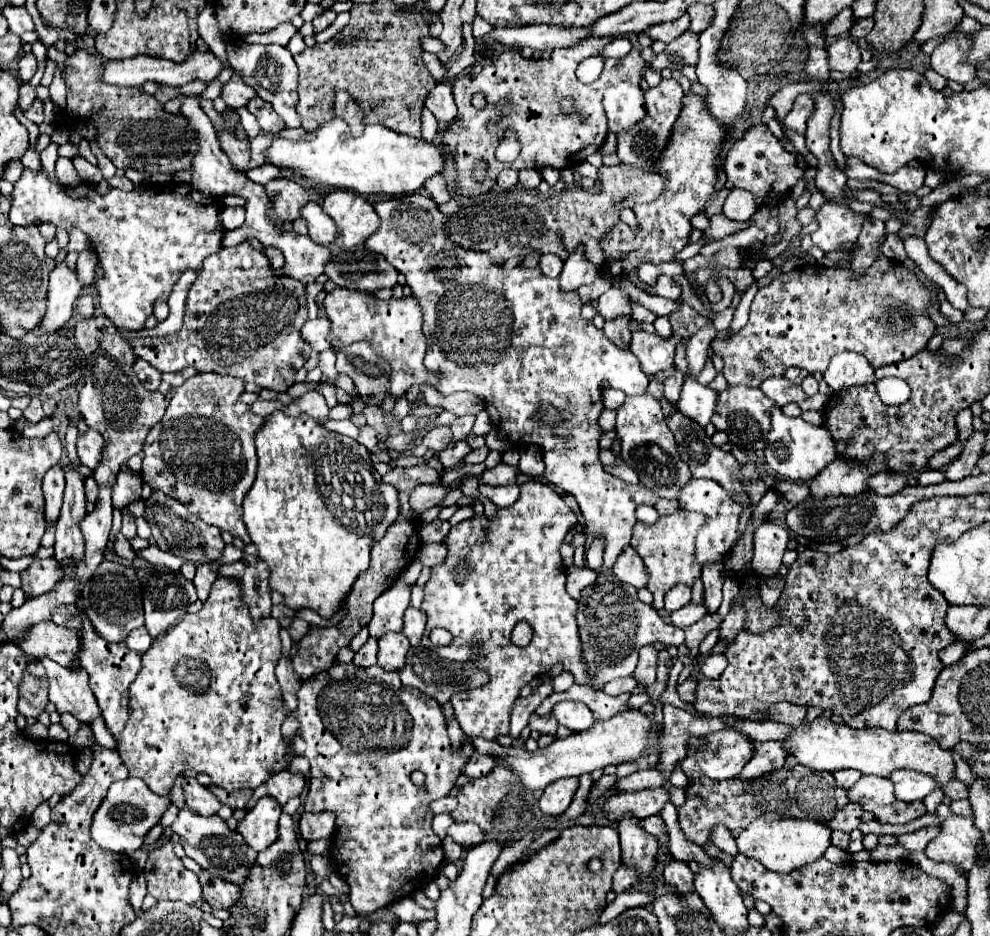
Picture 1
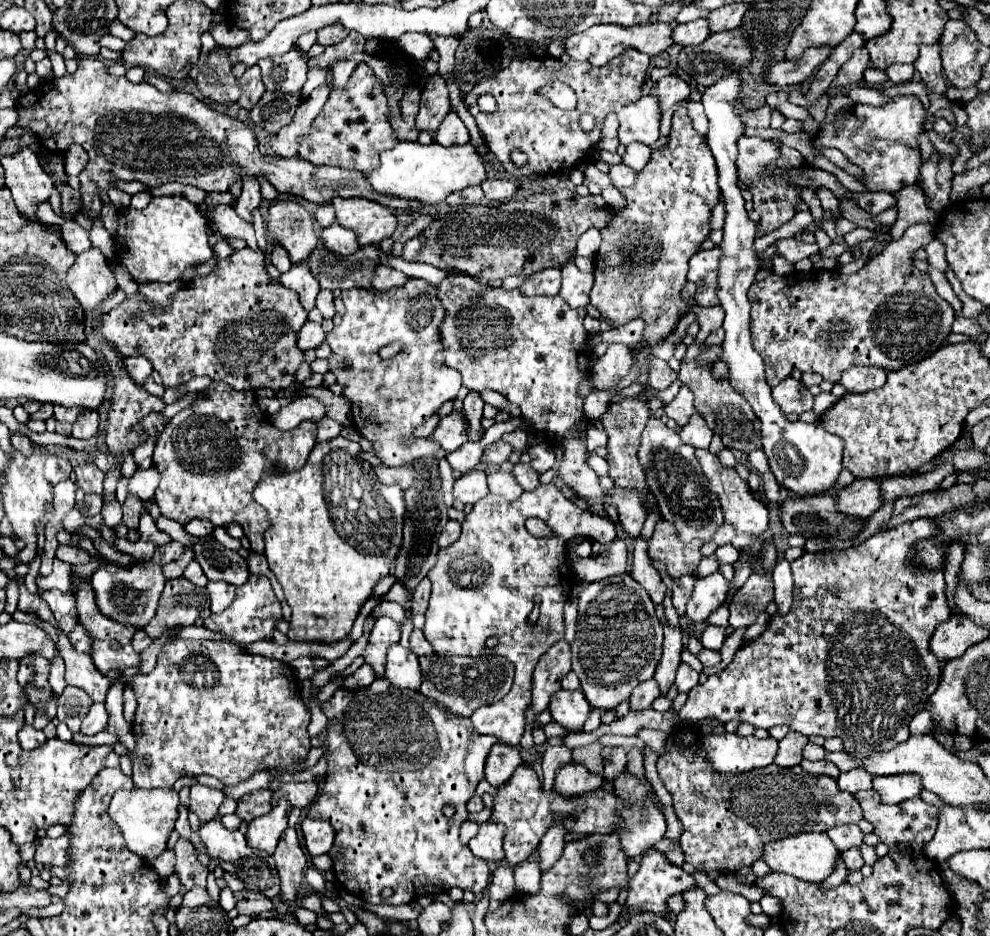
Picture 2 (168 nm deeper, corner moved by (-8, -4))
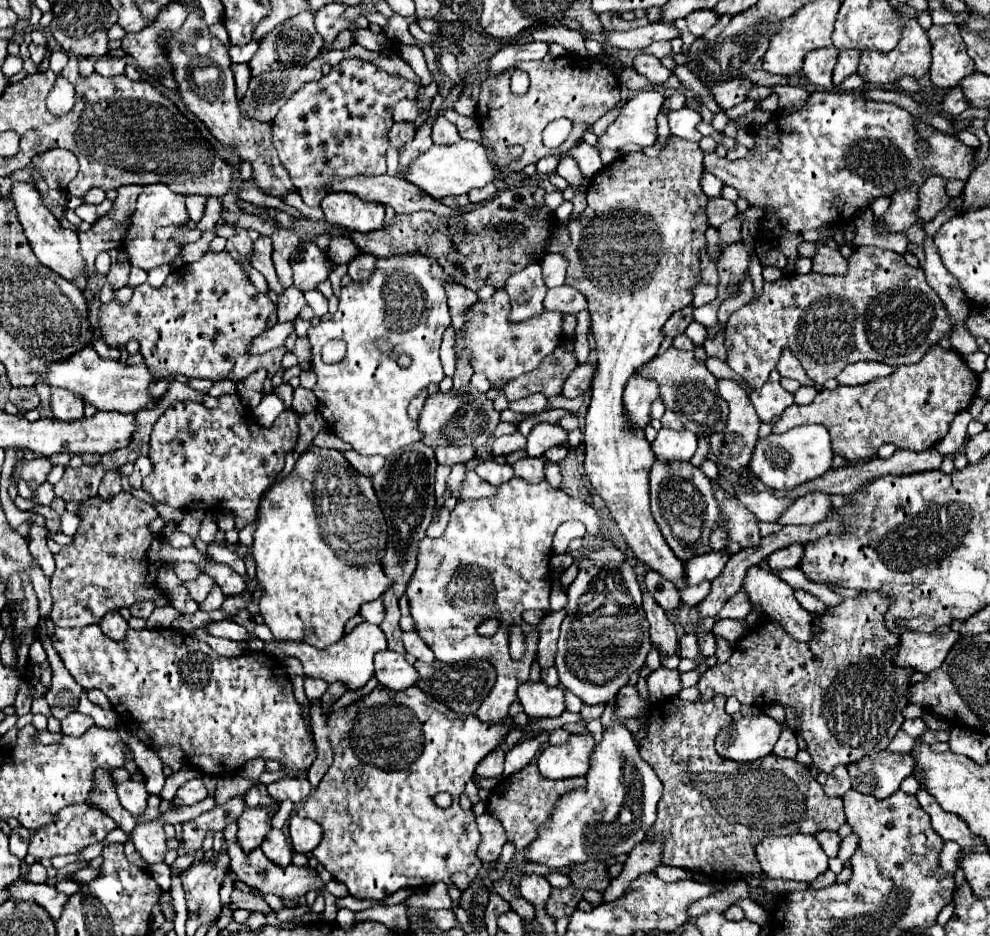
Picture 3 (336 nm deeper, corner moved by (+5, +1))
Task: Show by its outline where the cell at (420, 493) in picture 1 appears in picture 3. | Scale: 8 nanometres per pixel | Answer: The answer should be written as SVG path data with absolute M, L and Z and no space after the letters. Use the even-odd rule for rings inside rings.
M470 470L468 474L472 476L472 480L466 480L464 486L461 486L461 499L478 500L478 498L488 498L488 496L496 494L496 486L492 486L492 484L488 484L488 482L484 482L484 480L480 480L474 470Z

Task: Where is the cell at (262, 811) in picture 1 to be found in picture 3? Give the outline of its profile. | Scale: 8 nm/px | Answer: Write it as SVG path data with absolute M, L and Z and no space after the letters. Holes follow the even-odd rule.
M260 806L256 810L244 810L238 818L238 844L244 852L252 852L262 844L264 836L270 830L270 820L274 816L272 806Z

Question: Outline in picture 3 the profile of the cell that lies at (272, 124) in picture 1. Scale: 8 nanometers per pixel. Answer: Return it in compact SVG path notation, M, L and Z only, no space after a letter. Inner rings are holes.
M318 56L304 66L294 66L288 70L272 70L268 74L252 78L250 88L240 104L240 110L248 118L272 122L292 92L296 92L302 84L318 80L322 76L320 60L322 58Z

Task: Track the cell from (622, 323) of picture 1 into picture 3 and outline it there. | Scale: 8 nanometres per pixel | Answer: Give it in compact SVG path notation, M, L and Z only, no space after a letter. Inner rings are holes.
M580 364L580 366L566 378L560 394L562 394L564 398L582 396L582 392L590 386L590 382L592 382L592 378L594 378L594 370L596 370L594 364Z

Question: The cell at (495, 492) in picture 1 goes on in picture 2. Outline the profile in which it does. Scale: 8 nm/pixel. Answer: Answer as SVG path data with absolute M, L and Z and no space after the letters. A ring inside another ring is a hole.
M495 471L495 473L489 475L489 493L501 495L501 497L513 501L513 499L521 497L523 489L521 489L521 485L513 479L513 475L503 473L503 471Z

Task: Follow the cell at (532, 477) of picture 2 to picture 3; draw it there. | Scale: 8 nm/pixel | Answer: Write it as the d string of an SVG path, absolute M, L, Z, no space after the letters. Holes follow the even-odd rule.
M522 458L514 464L514 474L530 484L544 480L544 458Z

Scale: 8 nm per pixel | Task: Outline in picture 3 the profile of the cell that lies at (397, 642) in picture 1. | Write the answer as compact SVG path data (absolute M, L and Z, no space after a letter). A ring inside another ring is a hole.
M384 650L374 656L376 666L376 678L382 686L390 690L404 690L410 686L416 686L420 680L420 674L412 664L406 662L406 658L398 652Z

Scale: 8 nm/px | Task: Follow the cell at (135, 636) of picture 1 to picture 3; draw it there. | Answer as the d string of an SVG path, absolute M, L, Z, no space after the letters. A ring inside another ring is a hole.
M112 612L112 614L106 614L102 620L100 620L100 628L106 636L114 638L114 640L122 640L126 636L126 630L128 630L128 622L120 616L120 612Z

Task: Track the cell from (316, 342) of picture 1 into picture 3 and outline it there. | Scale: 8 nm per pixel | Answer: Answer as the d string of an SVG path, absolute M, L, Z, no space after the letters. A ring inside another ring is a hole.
M284 322L284 324L276 324L272 330L264 330L264 334L260 334L256 342L252 342L252 350L248 350L248 354L266 354L268 350L284 346L284 340L288 338L292 328L294 324Z

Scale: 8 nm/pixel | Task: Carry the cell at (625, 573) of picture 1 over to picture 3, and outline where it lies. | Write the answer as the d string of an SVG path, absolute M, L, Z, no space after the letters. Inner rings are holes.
M644 592L644 612L650 622L650 644L658 650L660 658L674 656L678 646L676 626L668 620L666 612L660 610L660 606L648 592Z

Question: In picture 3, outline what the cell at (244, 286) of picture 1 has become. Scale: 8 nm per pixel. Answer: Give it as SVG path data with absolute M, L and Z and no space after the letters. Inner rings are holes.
M208 250L198 262L174 268L162 288L152 288L150 284L136 286L128 306L122 306L118 300L104 304L100 310L100 338L114 348L136 338L144 364L160 378L178 374L222 380L232 370L236 358L248 352L252 338L266 330L266 320L274 310L272 300L252 286L226 250Z

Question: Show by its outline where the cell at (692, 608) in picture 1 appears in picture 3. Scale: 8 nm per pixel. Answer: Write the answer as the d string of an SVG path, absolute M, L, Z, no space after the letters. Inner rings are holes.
M720 550L720 552L708 552L702 556L692 558L686 564L686 582L688 584L698 584L702 580L714 580L718 578L718 574L722 572L724 564L728 562L730 554L728 550Z

